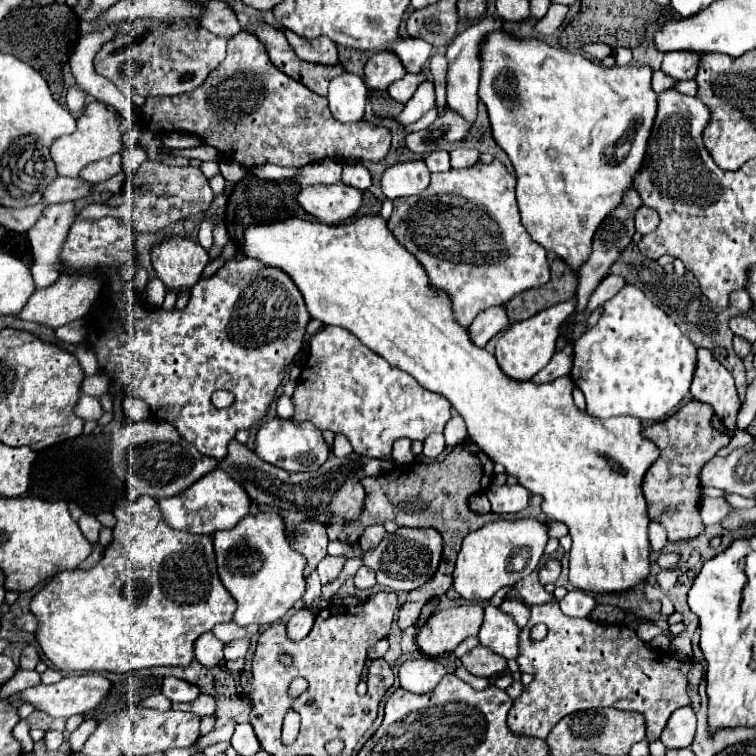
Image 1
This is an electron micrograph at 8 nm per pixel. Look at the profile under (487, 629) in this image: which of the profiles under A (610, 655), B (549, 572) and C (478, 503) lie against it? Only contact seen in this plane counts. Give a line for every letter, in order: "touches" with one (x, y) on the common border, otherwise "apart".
A: touches (517, 644)
B: apart
C: apart

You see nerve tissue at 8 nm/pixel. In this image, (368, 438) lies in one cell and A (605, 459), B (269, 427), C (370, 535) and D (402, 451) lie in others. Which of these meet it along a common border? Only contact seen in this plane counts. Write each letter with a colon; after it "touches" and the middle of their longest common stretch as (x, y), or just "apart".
A: touches (392, 364)
B: touches (314, 426)
C: apart
D: touches (394, 442)

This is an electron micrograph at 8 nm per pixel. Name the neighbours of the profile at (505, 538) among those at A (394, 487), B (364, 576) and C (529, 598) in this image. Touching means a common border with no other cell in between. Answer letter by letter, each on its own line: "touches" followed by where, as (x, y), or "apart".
A: touches (456, 556)
B: apart
C: touches (524, 577)

